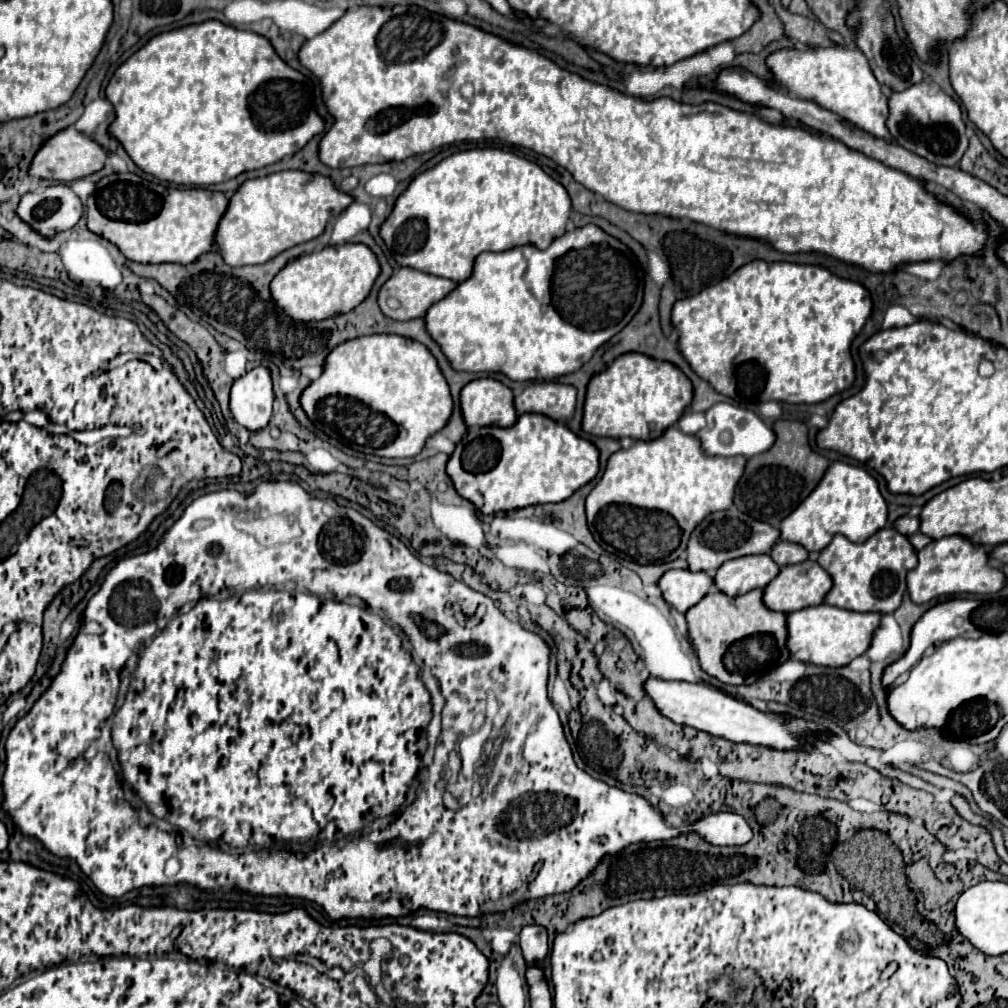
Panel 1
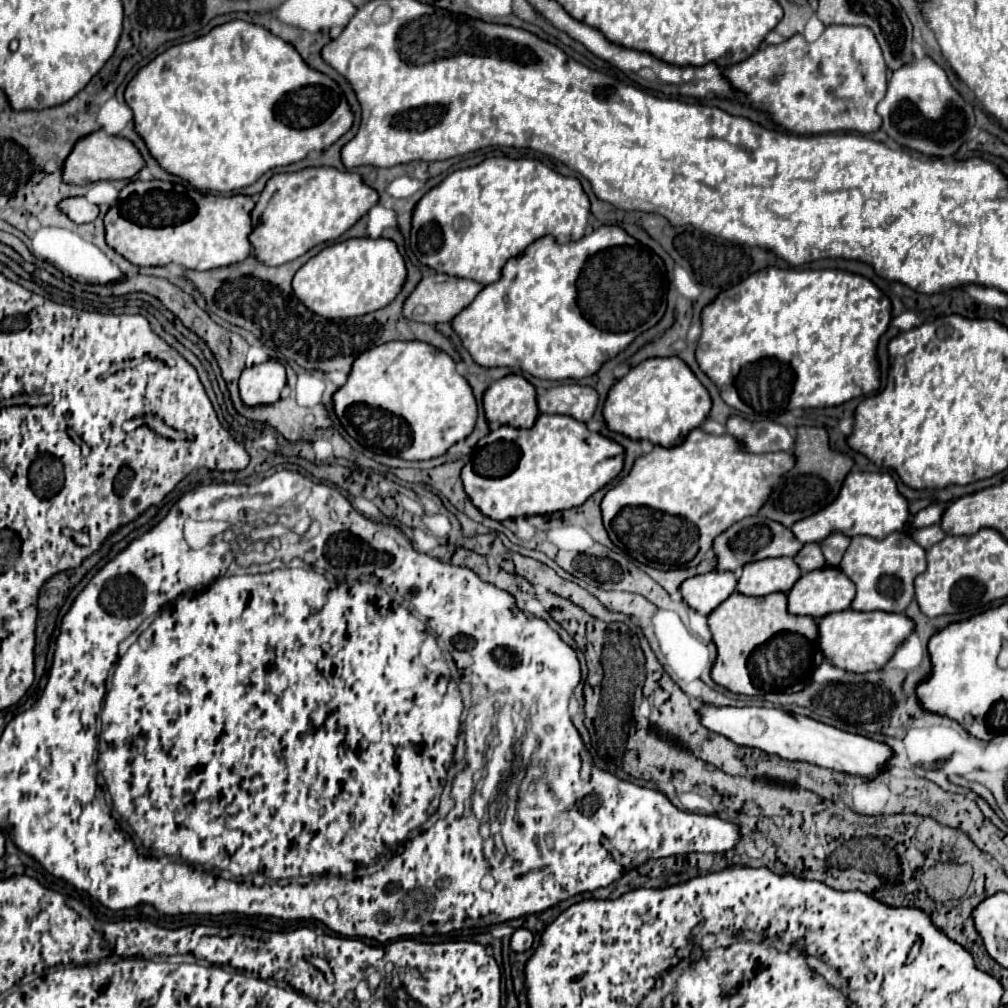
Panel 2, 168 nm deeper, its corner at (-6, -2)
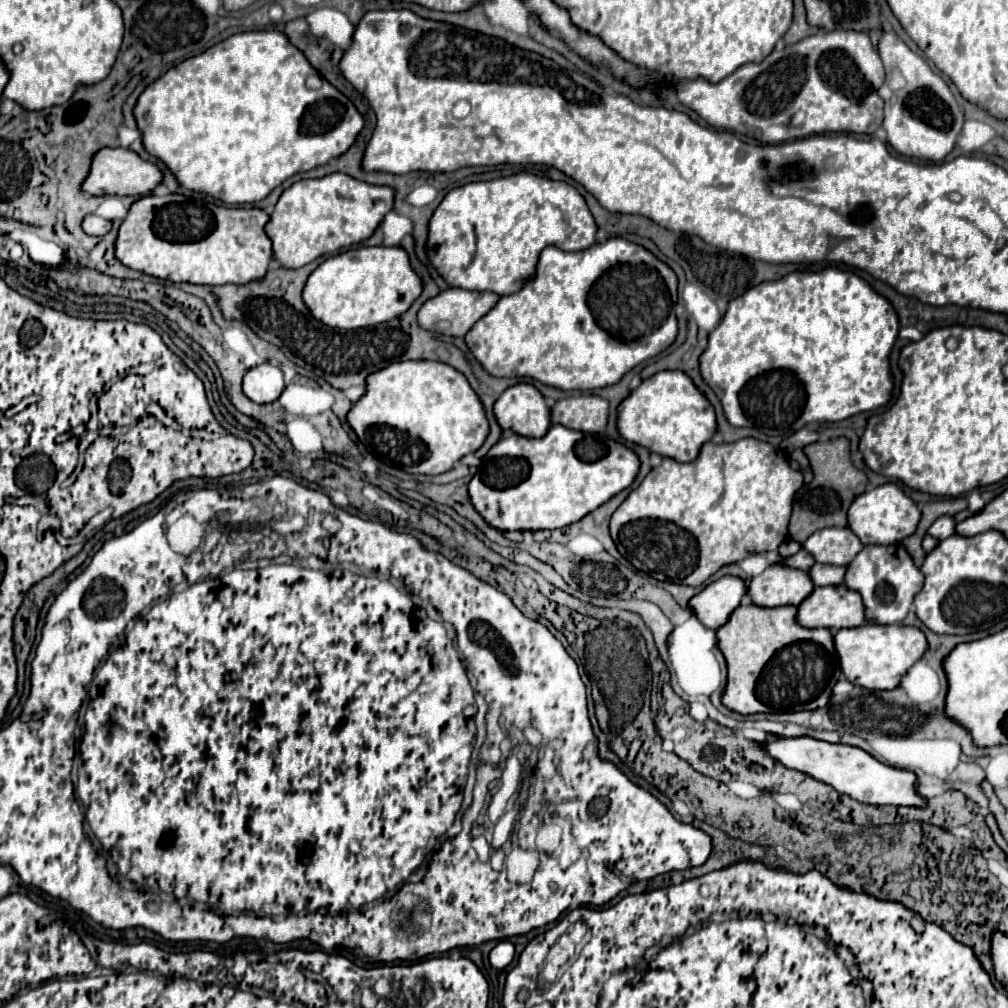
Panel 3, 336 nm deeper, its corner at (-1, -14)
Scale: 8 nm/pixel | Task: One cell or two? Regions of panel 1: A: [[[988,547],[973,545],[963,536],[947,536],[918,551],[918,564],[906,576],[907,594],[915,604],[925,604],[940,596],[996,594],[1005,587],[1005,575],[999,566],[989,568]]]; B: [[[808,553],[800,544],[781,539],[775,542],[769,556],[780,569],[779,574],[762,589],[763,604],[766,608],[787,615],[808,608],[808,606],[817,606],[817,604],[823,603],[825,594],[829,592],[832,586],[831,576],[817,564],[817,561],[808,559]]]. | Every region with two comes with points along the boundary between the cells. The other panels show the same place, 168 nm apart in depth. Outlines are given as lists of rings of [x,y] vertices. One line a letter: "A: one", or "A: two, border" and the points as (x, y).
A: one
B: two, border (807, 559), (798, 563), (783, 565), (780, 568)

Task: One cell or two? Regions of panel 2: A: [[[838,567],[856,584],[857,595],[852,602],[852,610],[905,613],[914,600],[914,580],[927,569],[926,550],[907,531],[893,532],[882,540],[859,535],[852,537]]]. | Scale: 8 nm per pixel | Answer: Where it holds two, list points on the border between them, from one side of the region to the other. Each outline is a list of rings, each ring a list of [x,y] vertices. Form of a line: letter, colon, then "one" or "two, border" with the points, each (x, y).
A: one

